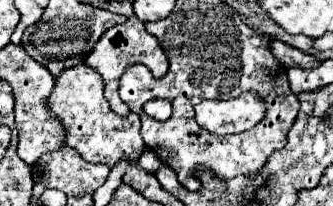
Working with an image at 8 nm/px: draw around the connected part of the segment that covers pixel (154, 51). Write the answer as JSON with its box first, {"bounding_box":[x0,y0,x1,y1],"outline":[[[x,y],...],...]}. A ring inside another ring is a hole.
{"bounding_box":[85,16,167,116],"outline":[[[135,16],[127,18],[125,24],[119,24],[119,26],[109,28],[109,30],[99,38],[97,46],[93,48],[93,52],[85,58],[85,64],[91,66],[91,68],[95,68],[95,70],[101,74],[101,78],[103,78],[103,82],[105,82],[105,98],[109,100],[111,110],[113,110],[115,114],[119,114],[119,116],[129,114],[127,106],[121,102],[119,92],[117,92],[117,88],[119,88],[119,78],[121,78],[121,74],[123,74],[123,70],[125,70],[127,66],[137,64],[137,62],[145,64],[145,66],[155,74],[155,78],[163,78],[163,76],[167,74],[167,56],[165,56],[163,48],[159,46],[157,38],[153,38],[153,34],[149,34],[149,32],[145,30],[145,24],[143,24],[141,20],[137,20]]]}

